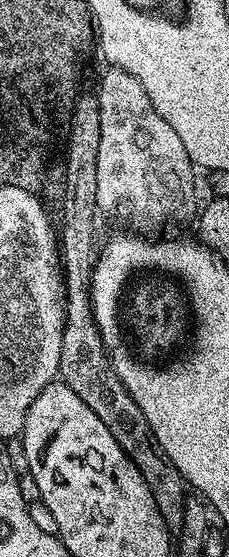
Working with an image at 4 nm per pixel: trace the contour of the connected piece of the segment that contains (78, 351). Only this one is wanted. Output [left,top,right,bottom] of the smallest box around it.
[58,272,188,532]

